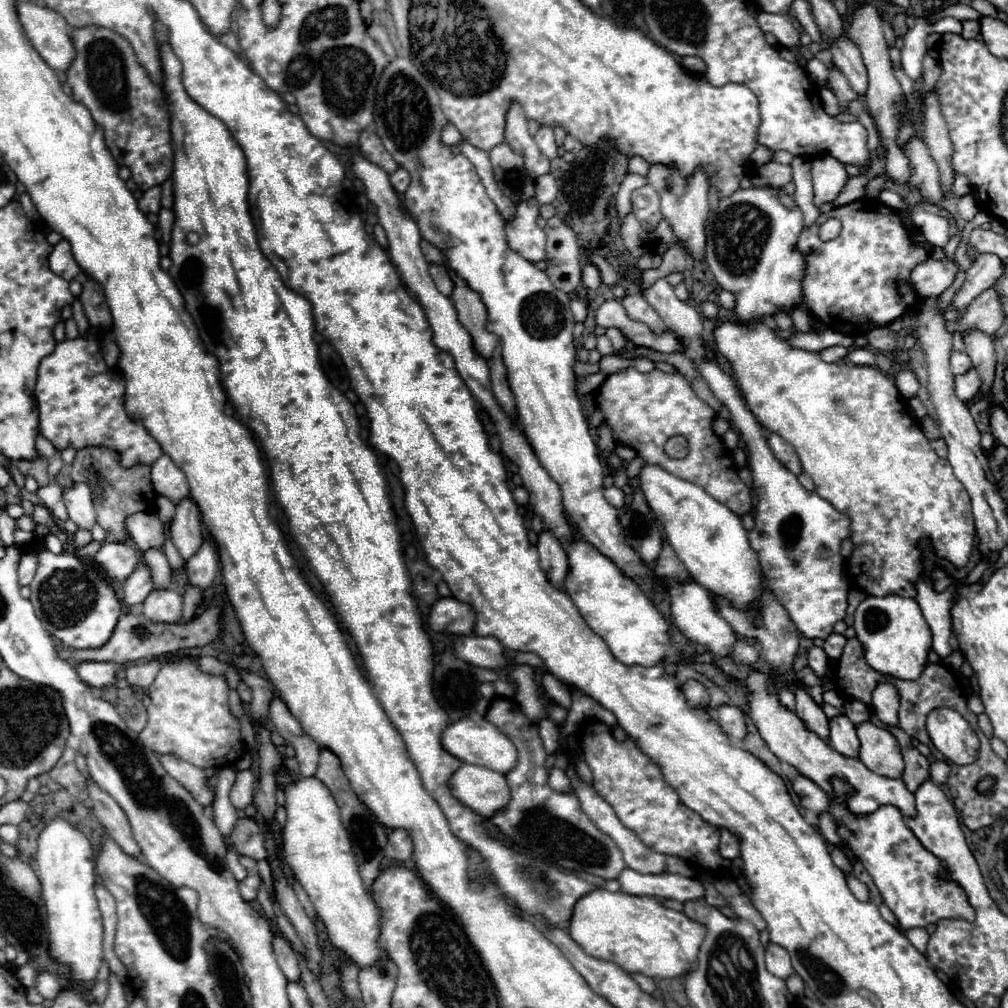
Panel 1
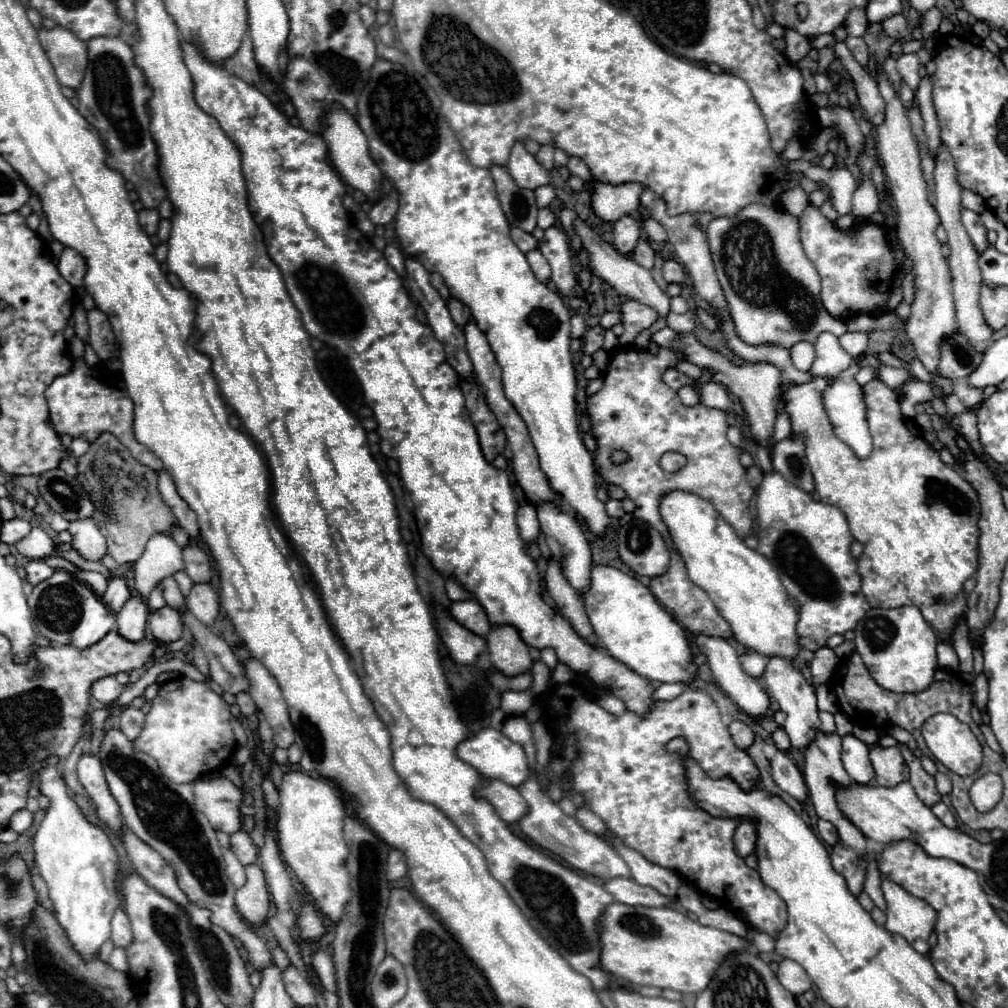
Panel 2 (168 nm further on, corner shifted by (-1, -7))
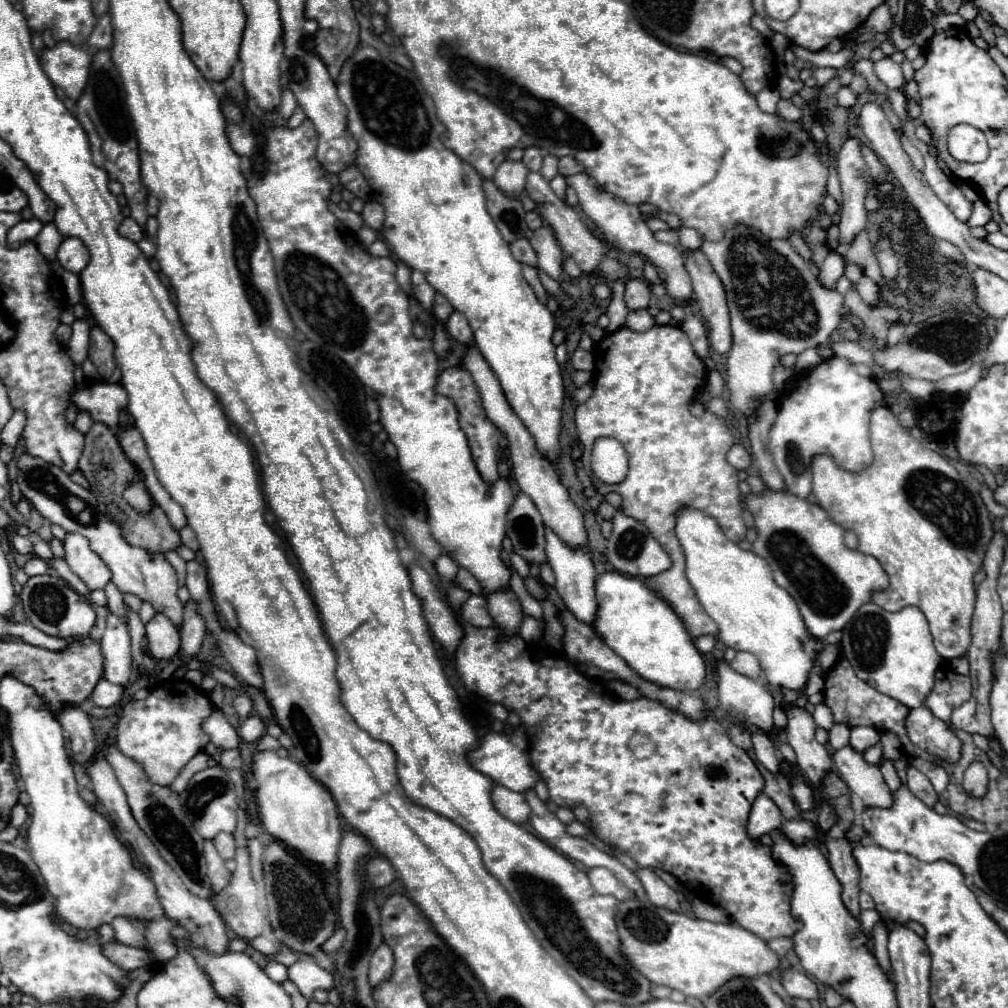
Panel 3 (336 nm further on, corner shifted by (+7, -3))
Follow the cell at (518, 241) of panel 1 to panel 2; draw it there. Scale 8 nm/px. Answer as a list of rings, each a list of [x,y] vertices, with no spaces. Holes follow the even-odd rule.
[[[534,250],[534,252],[528,252],[528,254],[526,254],[526,260],[528,260],[534,276],[536,276],[540,282],[546,284],[546,282],[550,280],[550,266],[546,264],[546,258],[544,258],[538,250]]]

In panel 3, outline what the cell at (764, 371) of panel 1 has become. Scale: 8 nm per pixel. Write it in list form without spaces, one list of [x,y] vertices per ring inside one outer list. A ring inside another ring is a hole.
[[[888,406],[874,408],[870,416],[870,442],[874,462],[862,472],[846,472],[844,468],[838,468],[832,456],[814,456],[812,492],[834,522],[858,536],[858,550],[866,556],[874,556],[888,574],[888,588],[874,592],[872,602],[888,612],[902,610],[904,606],[920,608],[930,624],[936,652],[946,660],[964,656],[970,646],[970,620],[976,600],[976,586],[972,578],[980,570],[986,546],[994,536],[992,518],[980,498],[978,484],[960,474],[936,450],[924,448],[918,440],[914,440],[910,432],[900,426]]]

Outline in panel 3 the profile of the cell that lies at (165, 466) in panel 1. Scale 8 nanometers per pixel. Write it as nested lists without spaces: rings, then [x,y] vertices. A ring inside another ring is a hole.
[[[184,526],[180,530],[180,538],[182,538],[182,544],[186,544],[188,548],[192,548],[194,552],[198,550],[198,540],[196,540],[196,534],[194,534],[194,530],[190,526]]]

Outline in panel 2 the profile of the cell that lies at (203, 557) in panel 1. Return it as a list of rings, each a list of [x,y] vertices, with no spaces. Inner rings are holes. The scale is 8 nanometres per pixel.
[[[194,584],[186,598],[186,606],[206,626],[210,626],[218,616],[218,596],[210,584]]]

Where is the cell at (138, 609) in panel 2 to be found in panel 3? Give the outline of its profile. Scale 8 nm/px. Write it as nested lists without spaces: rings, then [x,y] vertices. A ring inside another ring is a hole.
[[[110,614],[106,632],[100,644],[102,644],[102,654],[104,654],[104,678],[112,684],[124,686],[132,676],[128,620],[122,616]]]

